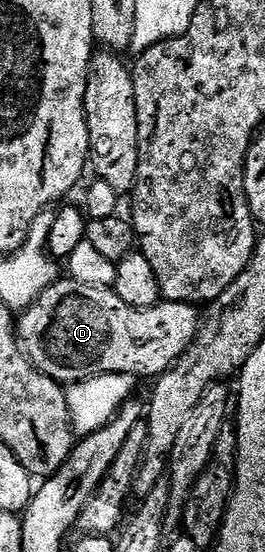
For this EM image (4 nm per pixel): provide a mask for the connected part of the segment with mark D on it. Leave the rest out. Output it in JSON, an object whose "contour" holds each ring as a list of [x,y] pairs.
{"contour":[[[68,277],[58,278],[57,282],[53,283],[46,289],[41,296],[38,297],[33,304],[31,304],[24,311],[20,312],[19,318],[16,320],[16,337],[17,343],[21,349],[21,354],[29,359],[30,365],[37,371],[41,372],[47,378],[51,378],[60,385],[72,385],[74,383],[81,383],[85,379],[93,379],[97,375],[131,375],[140,377],[140,375],[150,375],[156,377],[162,375],[163,372],[168,371],[177,358],[182,355],[184,351],[188,351],[190,345],[193,343],[193,338],[197,336],[197,330],[201,328],[203,319],[199,314],[197,316],[198,308],[191,303],[171,303],[162,301],[156,303],[151,309],[146,311],[139,311],[131,305],[125,304],[124,301],[119,301],[119,297],[108,287],[88,287],[82,283],[77,283],[75,280]]]}

